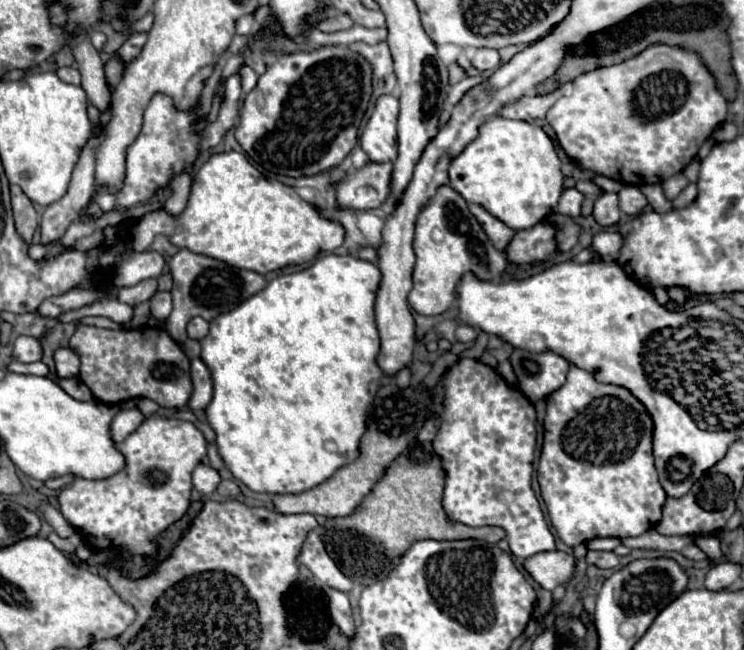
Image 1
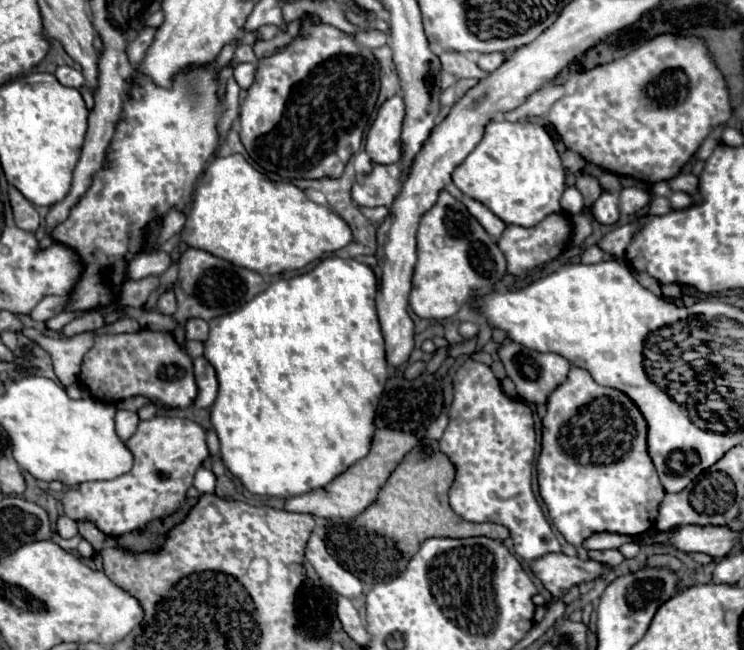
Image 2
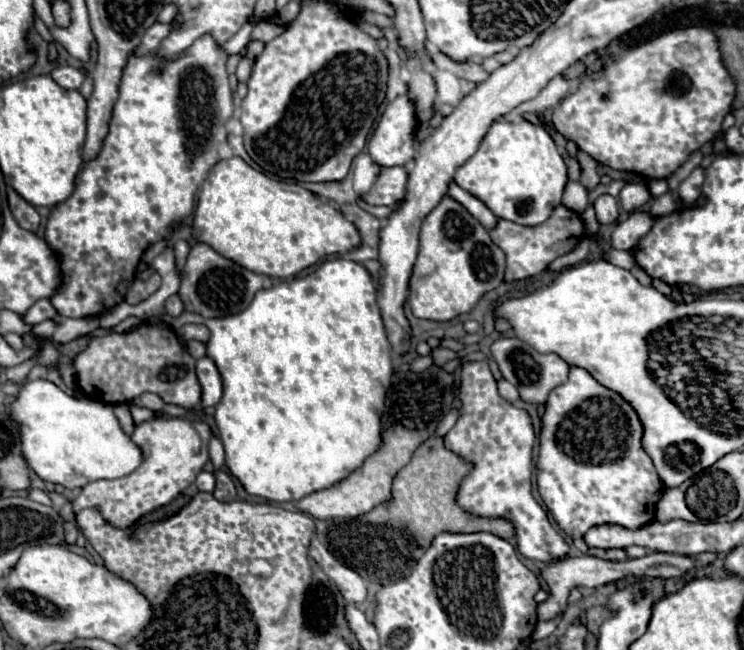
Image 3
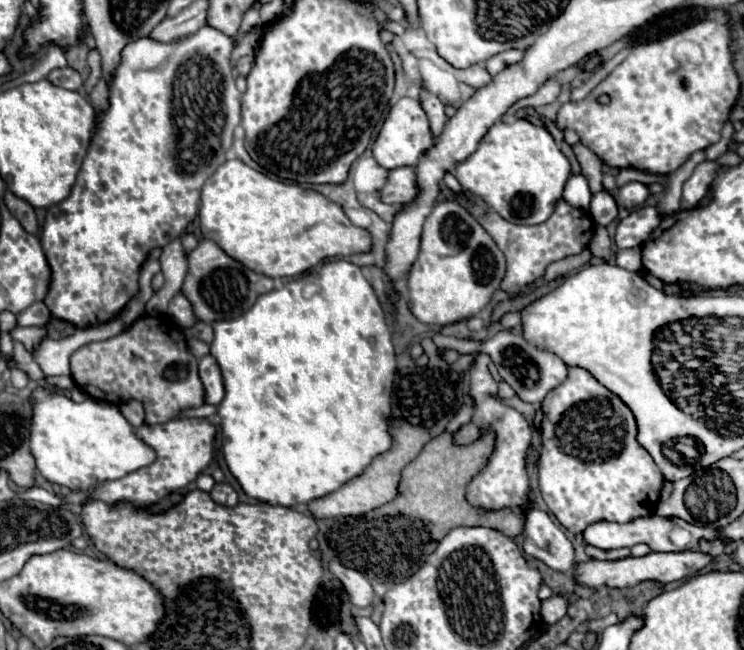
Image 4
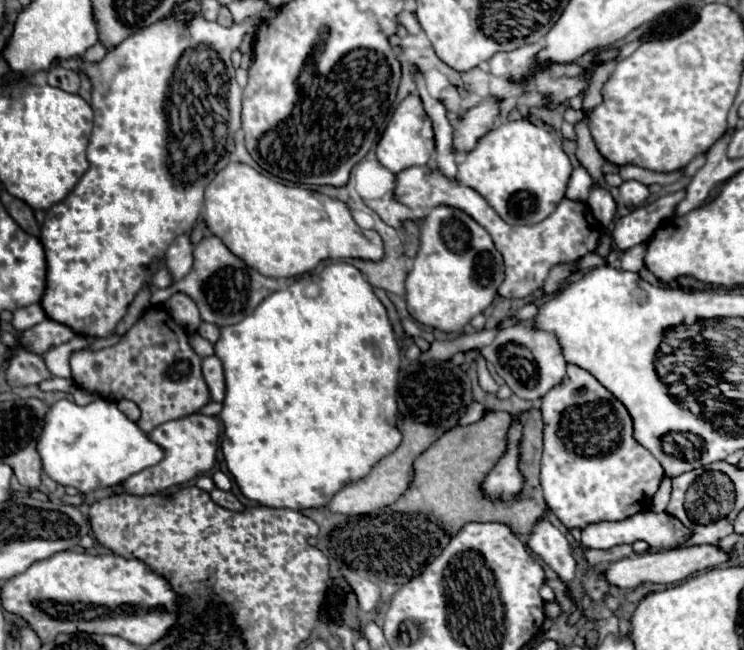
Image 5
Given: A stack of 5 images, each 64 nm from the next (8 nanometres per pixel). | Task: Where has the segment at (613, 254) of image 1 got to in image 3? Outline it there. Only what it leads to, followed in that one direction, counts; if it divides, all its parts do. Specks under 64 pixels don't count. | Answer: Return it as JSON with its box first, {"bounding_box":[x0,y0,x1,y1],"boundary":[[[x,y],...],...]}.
{"bounding_box":[612,212,654,250],"boundary":[[[632,212],[628,216],[628,220],[620,222],[612,234],[612,246],[618,250],[632,250],[634,244],[646,236],[646,232],[650,232],[650,228],[654,226],[654,216],[650,212]]]}

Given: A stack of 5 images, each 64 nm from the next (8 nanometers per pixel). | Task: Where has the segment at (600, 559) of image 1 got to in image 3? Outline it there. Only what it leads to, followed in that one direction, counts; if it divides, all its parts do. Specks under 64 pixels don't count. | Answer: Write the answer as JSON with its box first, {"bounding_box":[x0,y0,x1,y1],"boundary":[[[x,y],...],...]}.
{"bounding_box":[588,548,626,560],"boundary":[[[590,548],[588,550],[590,556],[596,558],[604,558],[604,560],[626,560],[626,550],[600,550],[600,548]]]}

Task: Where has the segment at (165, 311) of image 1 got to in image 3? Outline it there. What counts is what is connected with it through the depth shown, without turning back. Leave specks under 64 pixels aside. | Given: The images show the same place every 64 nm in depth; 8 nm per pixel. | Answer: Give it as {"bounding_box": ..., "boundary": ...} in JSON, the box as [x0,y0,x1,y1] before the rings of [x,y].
{"bounding_box":[166,294,184,318],"boundary":[[[174,294],[174,296],[168,298],[168,302],[166,302],[166,312],[168,312],[170,316],[174,316],[174,318],[178,318],[178,316],[184,312],[184,304],[182,304],[182,300],[180,300],[178,294]]]}

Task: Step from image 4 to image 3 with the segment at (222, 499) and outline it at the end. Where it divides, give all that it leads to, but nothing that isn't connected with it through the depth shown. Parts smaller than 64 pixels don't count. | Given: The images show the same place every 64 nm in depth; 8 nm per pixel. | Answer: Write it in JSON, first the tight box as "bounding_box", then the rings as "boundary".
{"bounding_box":[214,472,236,502],"boundary":[[[216,472],[216,488],[214,488],[214,498],[220,502],[232,502],[236,500],[236,488],[234,482],[230,480],[230,476],[226,472]]]}

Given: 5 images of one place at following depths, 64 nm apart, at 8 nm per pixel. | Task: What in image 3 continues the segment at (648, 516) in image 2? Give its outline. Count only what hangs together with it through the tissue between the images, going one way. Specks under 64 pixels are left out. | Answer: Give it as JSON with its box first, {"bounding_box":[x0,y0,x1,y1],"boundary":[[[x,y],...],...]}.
{"bounding_box":[538,366,662,538],"boundary":[[[572,366],[566,384],[550,392],[540,432],[538,490],[550,514],[566,534],[578,538],[598,524],[620,524],[634,530],[654,520],[654,506],[662,496],[662,482],[640,444],[640,436],[642,424],[634,408],[620,394],[598,384],[584,368]]]}

